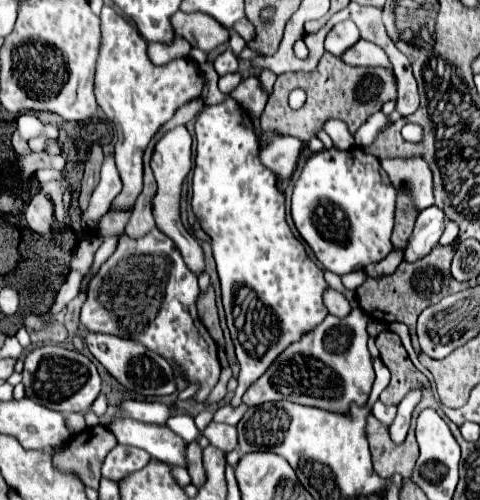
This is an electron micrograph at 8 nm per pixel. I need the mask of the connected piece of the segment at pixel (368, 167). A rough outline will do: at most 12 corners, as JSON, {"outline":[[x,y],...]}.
{"outline":[[364,148],[320,150],[292,218],[338,276],[392,250],[396,188]]}

